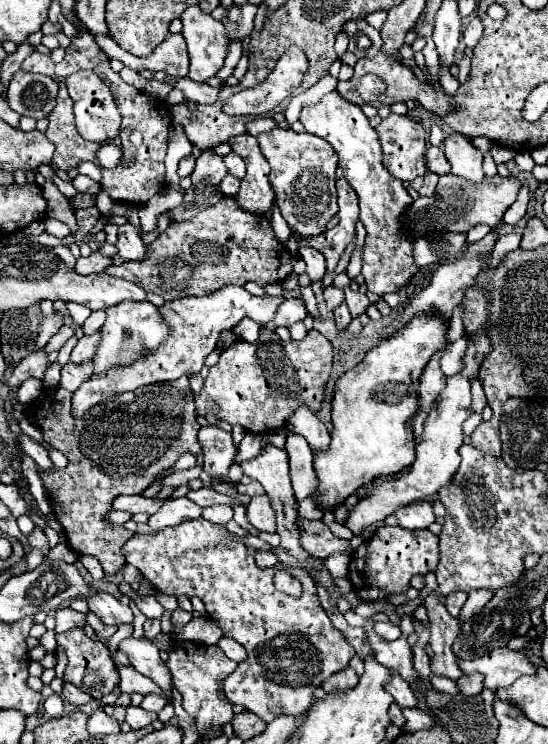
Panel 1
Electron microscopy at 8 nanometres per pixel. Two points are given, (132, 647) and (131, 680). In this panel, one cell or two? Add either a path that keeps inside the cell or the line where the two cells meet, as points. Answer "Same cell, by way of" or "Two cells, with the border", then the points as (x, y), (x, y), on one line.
Two cells, with the border (131, 665), (145, 677), (150, 677), (171, 697)

